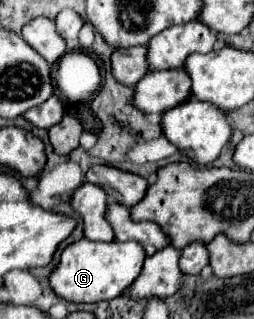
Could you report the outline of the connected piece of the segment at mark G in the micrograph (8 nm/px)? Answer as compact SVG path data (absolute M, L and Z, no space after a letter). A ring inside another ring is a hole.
M78 240L64 248L58 266L50 272L48 282L58 298L66 302L100 302L120 296L140 274L146 254L138 242L92 242Z

